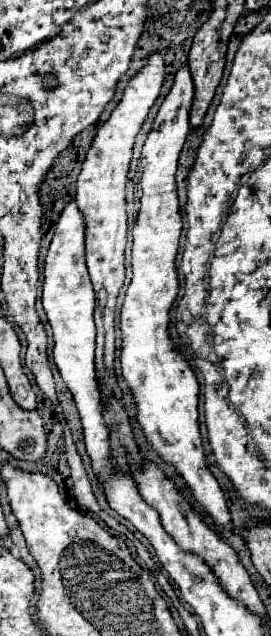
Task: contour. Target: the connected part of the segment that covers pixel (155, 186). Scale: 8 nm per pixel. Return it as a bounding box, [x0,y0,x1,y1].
[120,67,232,527]

